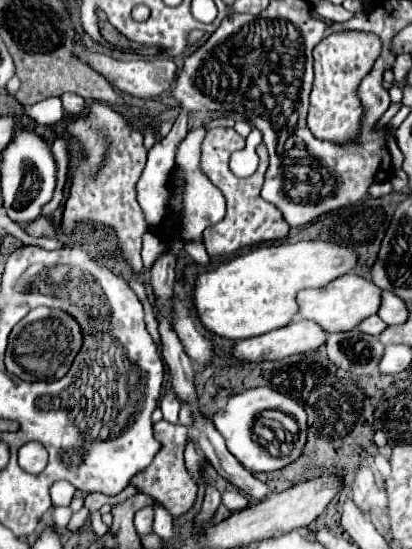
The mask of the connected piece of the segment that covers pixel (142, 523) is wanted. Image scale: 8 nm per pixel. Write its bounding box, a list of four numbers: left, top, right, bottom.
[135,507,153,533]

